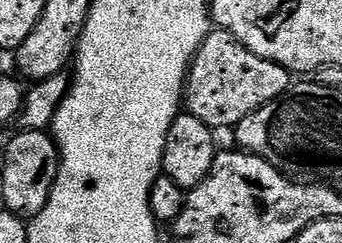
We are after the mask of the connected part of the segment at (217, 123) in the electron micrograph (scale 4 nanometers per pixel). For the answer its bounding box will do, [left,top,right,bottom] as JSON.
[184,30,293,130]

